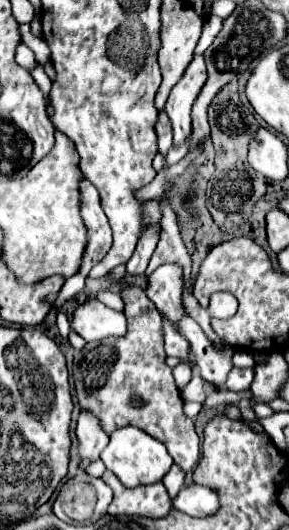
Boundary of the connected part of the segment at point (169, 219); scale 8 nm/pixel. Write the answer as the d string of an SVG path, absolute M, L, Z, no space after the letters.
M163 201L161 205L161 213L163 213L163 219L161 219L161 237L159 237L159 245L149 261L149 267L145 271L145 277L149 277L159 265L163 263L177 263L183 267L185 275L189 277L191 273L191 257L181 241L181 235L179 235L179 229L177 229L177 221L175 221L175 213L171 211L169 207L169 201Z

